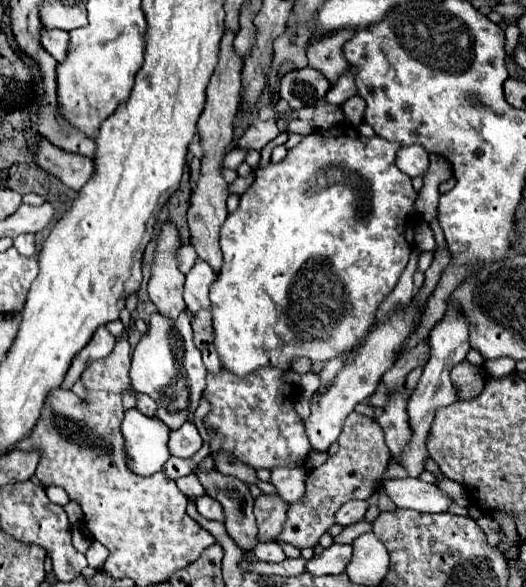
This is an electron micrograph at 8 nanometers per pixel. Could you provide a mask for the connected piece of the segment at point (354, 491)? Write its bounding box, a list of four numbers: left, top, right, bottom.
[278,413,390,549]

